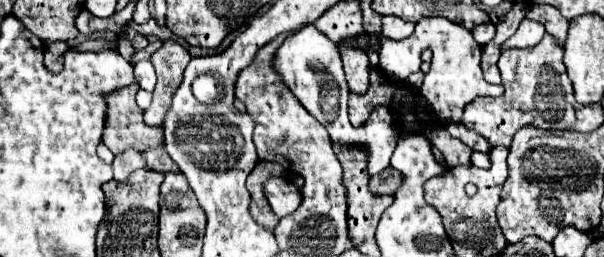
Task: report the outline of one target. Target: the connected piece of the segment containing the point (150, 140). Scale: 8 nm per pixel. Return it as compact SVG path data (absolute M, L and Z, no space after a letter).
M133 83L107 97L107 123L103 133L103 143L113 151L113 155L123 153L127 147L137 151L159 147L159 129L151 129L143 123L143 111L135 103L135 93L139 85Z

